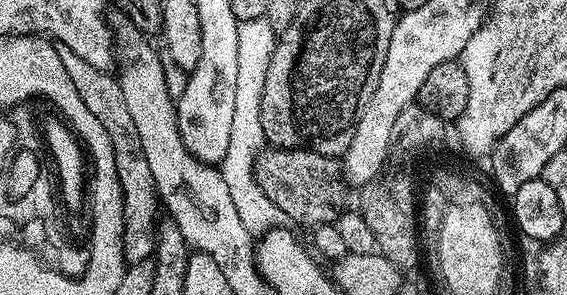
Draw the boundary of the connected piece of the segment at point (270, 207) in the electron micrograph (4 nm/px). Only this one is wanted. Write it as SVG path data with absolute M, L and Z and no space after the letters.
M252 19L238 23L239 53L238 76L235 77L235 117L231 121L231 145L224 158L221 159L219 170L223 181L227 181L227 189L231 193L231 201L239 213L239 221L247 228L247 233L254 237L268 234L277 228L288 228L291 221L267 193L257 184L257 174L253 167L257 156L266 144L261 120L263 105L263 81L267 81L267 65L271 65L271 57L277 48L279 33L270 25L268 19Z

